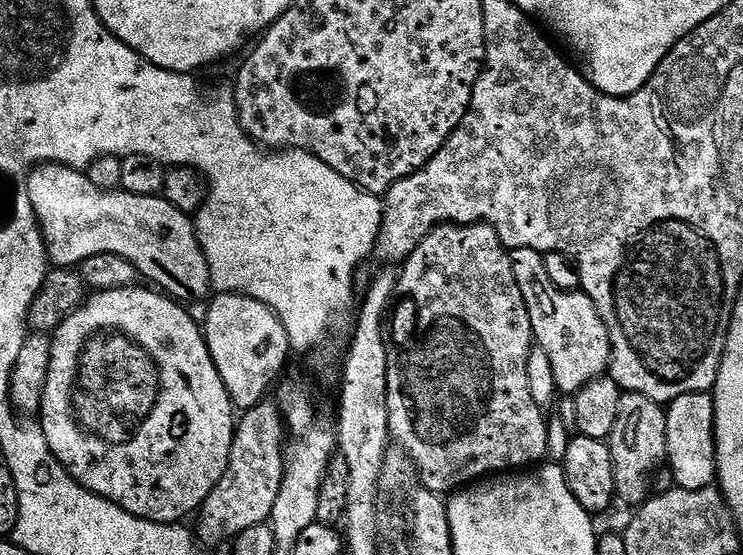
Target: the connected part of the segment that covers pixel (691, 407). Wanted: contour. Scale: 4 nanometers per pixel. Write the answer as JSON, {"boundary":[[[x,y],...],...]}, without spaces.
{"boundary":[[[684,392],[673,395],[667,405],[668,430],[666,433],[666,452],[670,457],[670,468],[676,475],[675,483],[686,490],[697,492],[700,488],[709,487],[711,478],[717,471],[716,463],[716,401],[713,393],[708,392]]]}

